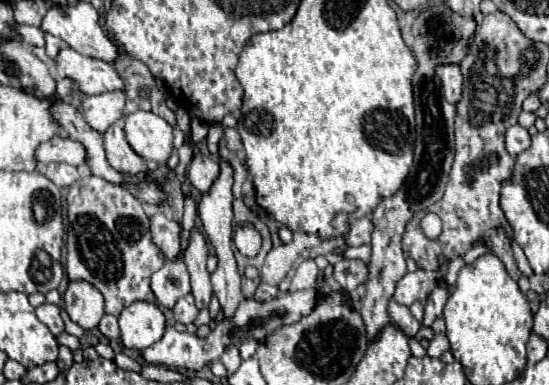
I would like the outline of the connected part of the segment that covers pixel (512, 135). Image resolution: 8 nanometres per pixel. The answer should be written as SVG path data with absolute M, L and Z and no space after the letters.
M515 124L515 126L507 128L507 132L505 132L505 148L507 148L507 152L511 156L521 154L529 146L531 146L531 136L529 136L529 132L523 126Z

